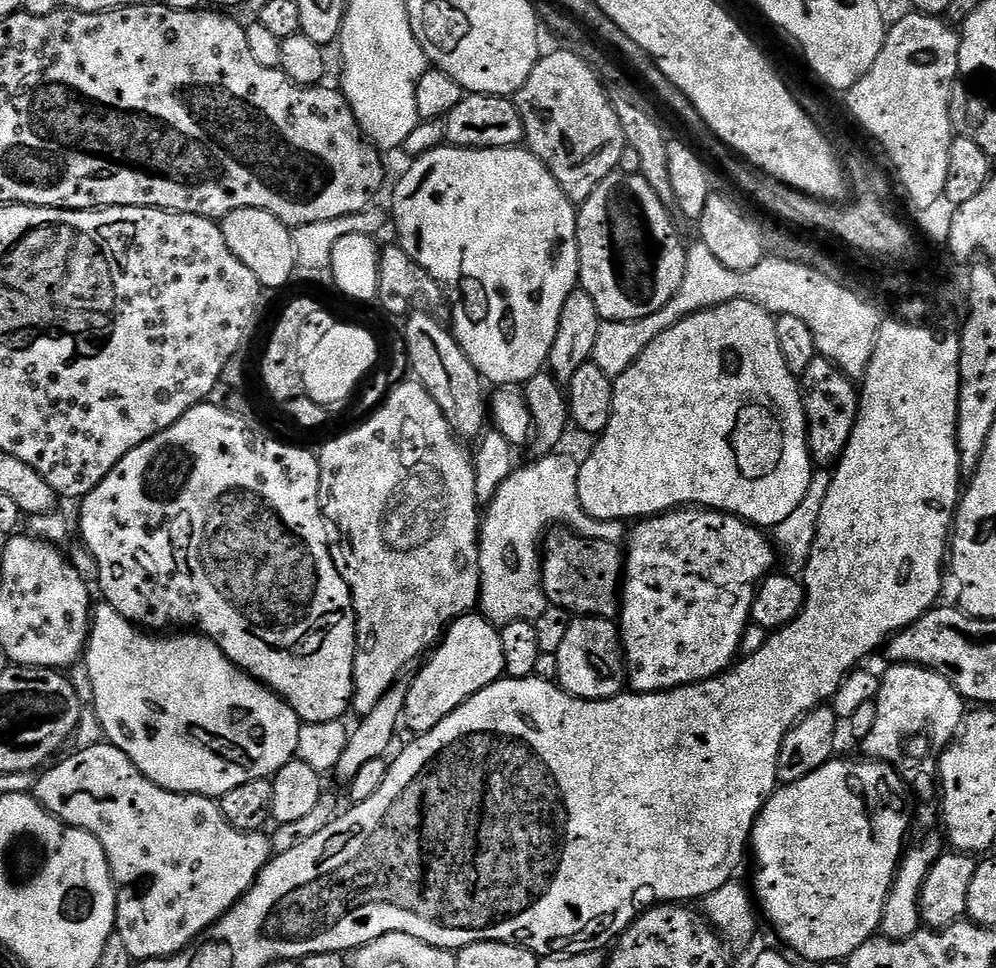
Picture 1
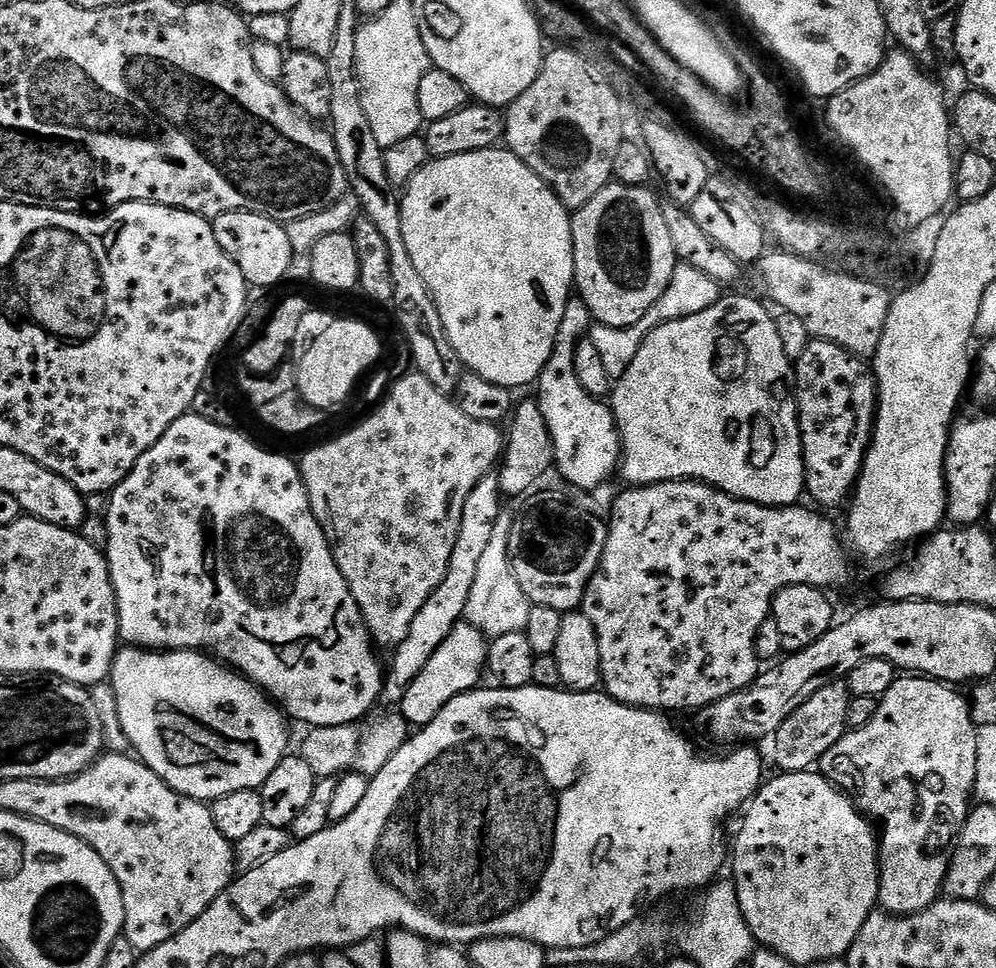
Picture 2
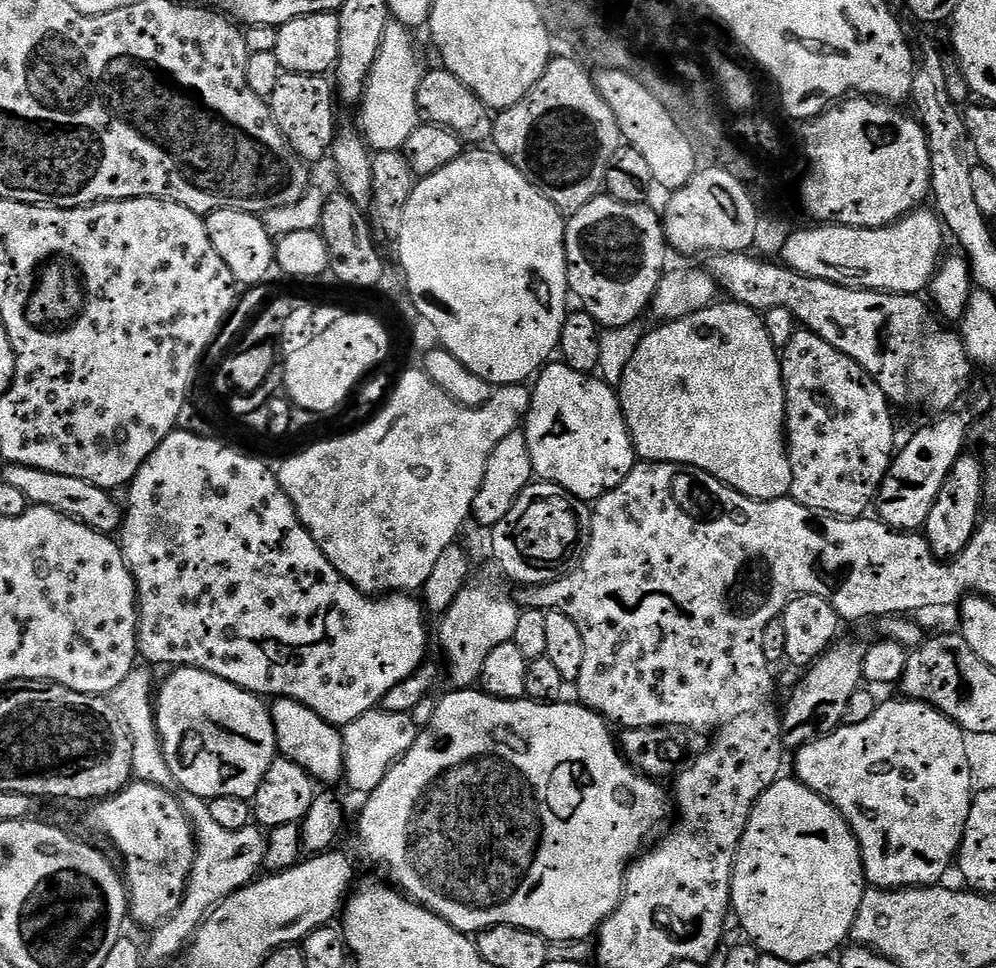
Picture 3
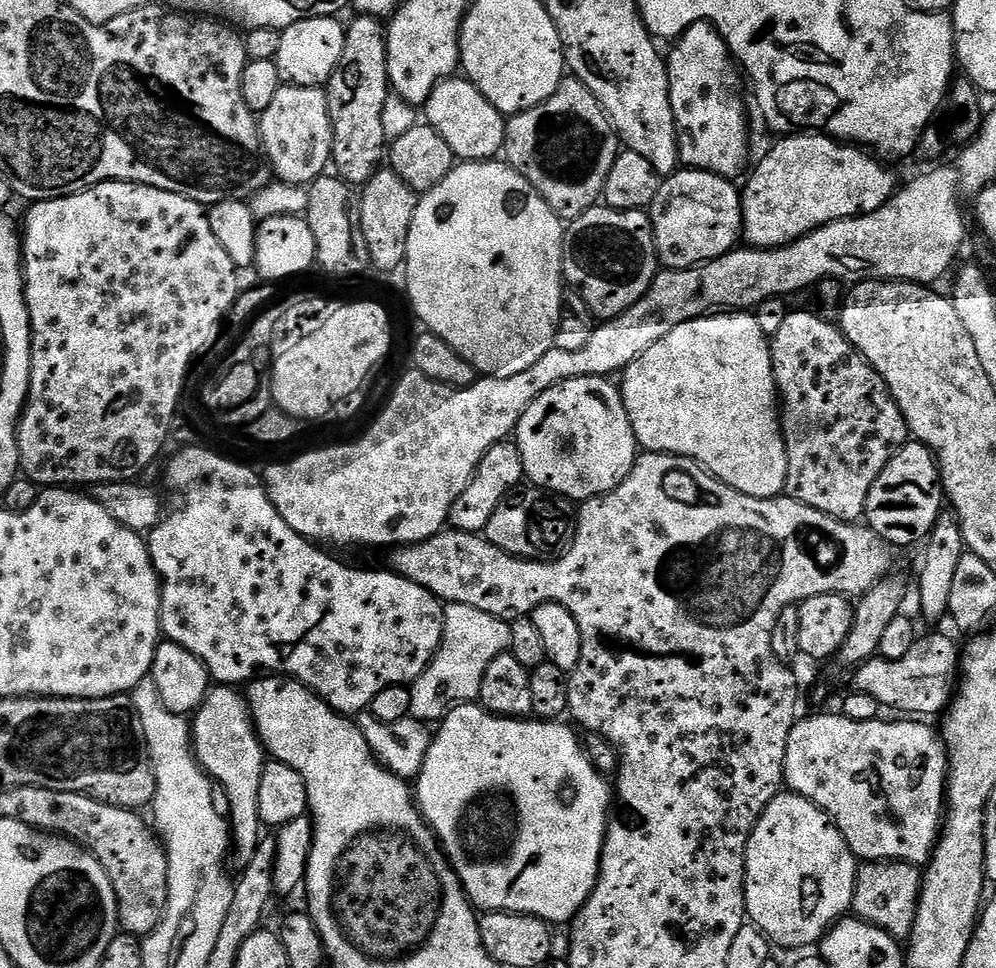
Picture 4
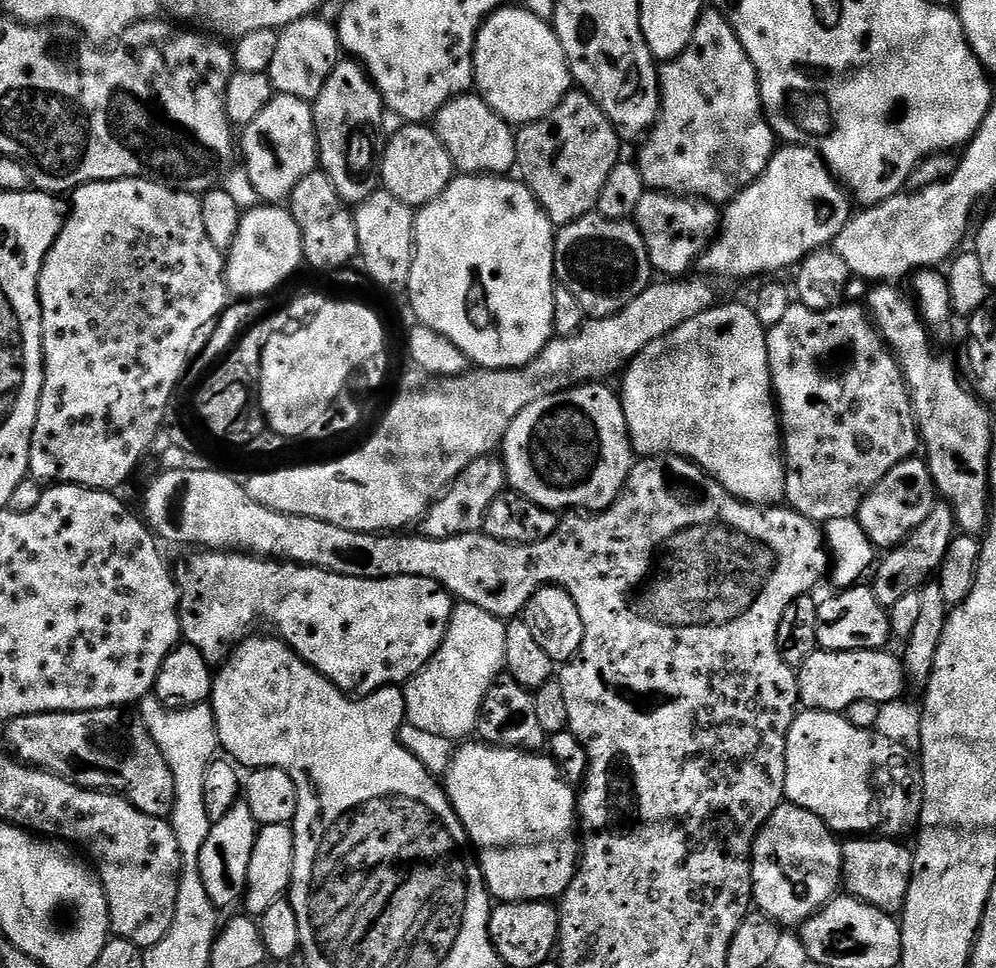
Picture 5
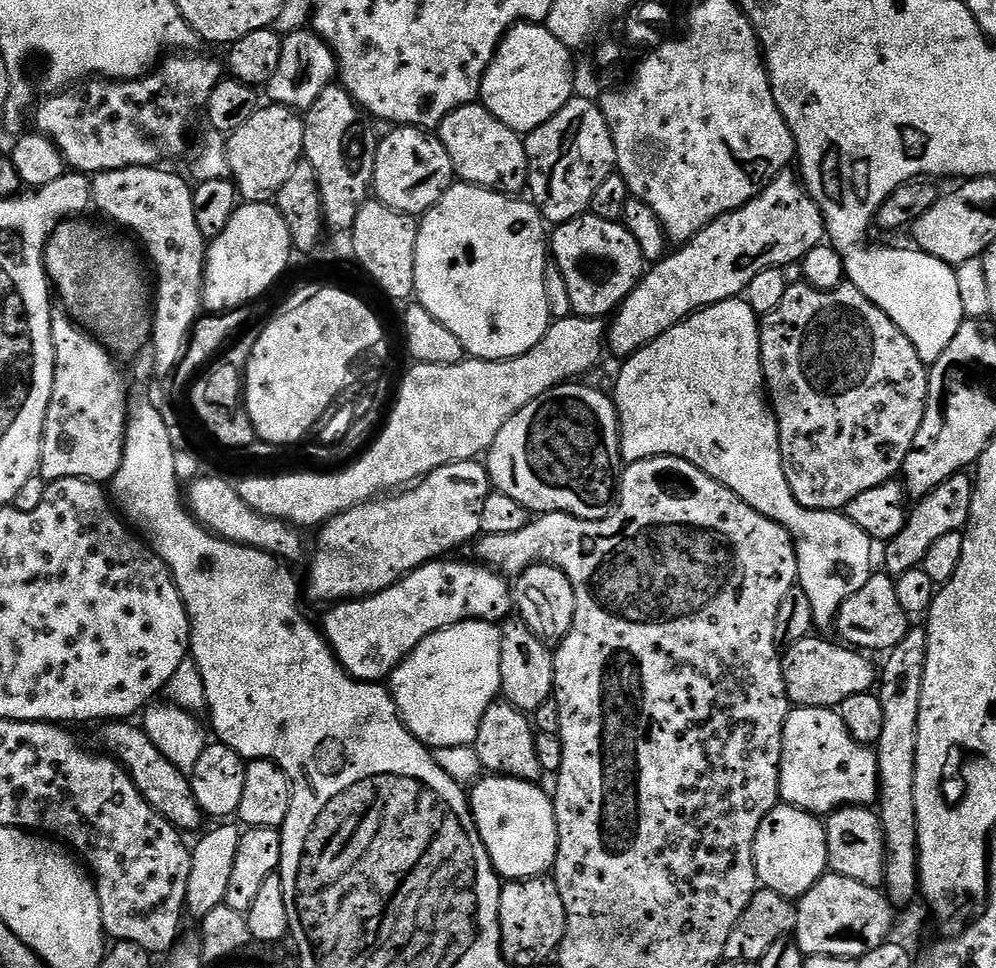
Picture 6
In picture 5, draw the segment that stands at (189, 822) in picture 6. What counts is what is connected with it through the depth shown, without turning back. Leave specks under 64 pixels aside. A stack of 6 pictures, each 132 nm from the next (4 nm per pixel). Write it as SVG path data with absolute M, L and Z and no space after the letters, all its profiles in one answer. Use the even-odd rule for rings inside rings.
M131 707L103 708L89 712L26 714L3 725L7 751L22 764L55 772L80 788L117 793L142 814L171 817L174 806L174 774L150 738L139 711Z

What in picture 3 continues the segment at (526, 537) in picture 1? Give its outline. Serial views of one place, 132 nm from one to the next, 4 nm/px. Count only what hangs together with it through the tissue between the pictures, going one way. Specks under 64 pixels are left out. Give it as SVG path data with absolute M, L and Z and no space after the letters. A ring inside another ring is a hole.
M480 584L477 588L465 586L458 598L443 613L440 624L440 644L444 647L444 656L448 659L448 672L457 689L464 690L475 685L482 674L482 666L491 652L502 642L514 638L514 630L518 626L521 605L512 600L504 592L491 588L488 584Z

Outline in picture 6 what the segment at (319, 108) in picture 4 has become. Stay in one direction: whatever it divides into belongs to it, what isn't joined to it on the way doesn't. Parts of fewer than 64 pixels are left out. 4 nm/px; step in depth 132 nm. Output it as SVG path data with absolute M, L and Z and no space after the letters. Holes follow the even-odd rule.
M269 103L268 108L257 107L256 112L226 140L228 175L241 201L267 204L275 201L278 190L290 178L290 170L302 162L304 155L304 122L294 108Z

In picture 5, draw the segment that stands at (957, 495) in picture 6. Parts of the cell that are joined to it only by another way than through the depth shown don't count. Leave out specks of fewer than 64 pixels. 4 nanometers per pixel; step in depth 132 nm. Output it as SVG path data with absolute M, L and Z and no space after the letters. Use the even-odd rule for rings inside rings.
M937 502L934 510L930 510L926 522L918 526L918 530L911 532L896 547L887 549L875 565L876 577L870 581L872 593L883 608L892 608L894 602L900 601L906 594L917 591L921 586L929 583L939 573L940 564L946 558L946 550L957 535L954 510L946 502Z

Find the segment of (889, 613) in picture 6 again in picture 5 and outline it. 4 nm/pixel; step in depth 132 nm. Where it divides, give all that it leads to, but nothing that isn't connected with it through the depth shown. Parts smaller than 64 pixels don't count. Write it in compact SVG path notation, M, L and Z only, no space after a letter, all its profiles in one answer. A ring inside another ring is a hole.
M853 586L833 591L833 596L821 599L818 603L818 645L825 652L857 652L858 650L881 650L889 647L888 640L893 639L888 609L878 602L871 587Z

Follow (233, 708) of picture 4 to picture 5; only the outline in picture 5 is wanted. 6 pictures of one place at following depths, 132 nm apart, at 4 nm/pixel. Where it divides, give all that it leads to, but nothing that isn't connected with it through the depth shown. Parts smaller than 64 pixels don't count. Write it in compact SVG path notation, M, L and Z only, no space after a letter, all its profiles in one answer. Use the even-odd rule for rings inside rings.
M237 802L221 820L213 823L206 846L202 846L200 873L202 886L206 886L206 894L210 894L210 902L218 910L232 908L235 904L237 907L243 901L250 874L250 854L254 851L257 831L254 814L250 814L250 806L243 802Z

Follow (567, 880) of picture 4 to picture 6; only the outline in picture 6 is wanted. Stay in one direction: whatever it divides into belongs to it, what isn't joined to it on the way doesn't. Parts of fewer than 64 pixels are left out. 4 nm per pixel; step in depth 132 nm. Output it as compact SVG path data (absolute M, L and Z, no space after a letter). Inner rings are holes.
M491 774L485 775L483 778L476 781L470 788L470 803L472 805L472 817L478 826L478 834L482 838L482 842L486 846L486 850L490 854L490 862L496 868L497 876L505 881L509 880L525 880L531 876L543 876L555 865L556 855L558 854L558 822L554 814L554 806L552 805L552 796L549 793L544 793L540 789L539 783L530 780L515 780L509 776L494 776Z

